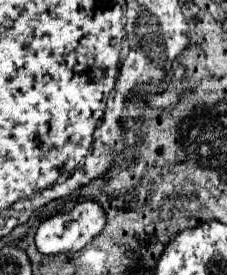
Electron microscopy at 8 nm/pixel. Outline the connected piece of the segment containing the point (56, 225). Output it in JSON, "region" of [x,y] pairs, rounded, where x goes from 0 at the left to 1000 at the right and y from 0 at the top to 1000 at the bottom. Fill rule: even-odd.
{"region":[[[366,727],[366,735],[330,742],[322,764],[260,771],[260,778],[189,800],[163,829],[154,887],[181,924],[216,924],[216,931],[260,924],[260,916],[339,916],[366,895],[383,895],[427,851],[445,851],[463,815],[471,815],[471,785],[463,785],[454,749],[419,727]]]}

